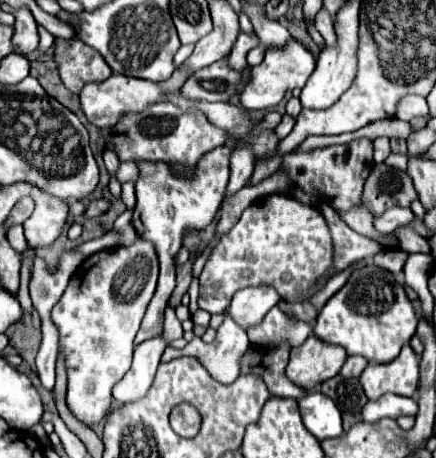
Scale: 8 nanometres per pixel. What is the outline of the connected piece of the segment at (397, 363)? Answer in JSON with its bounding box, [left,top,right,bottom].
[359,344,419,400]

